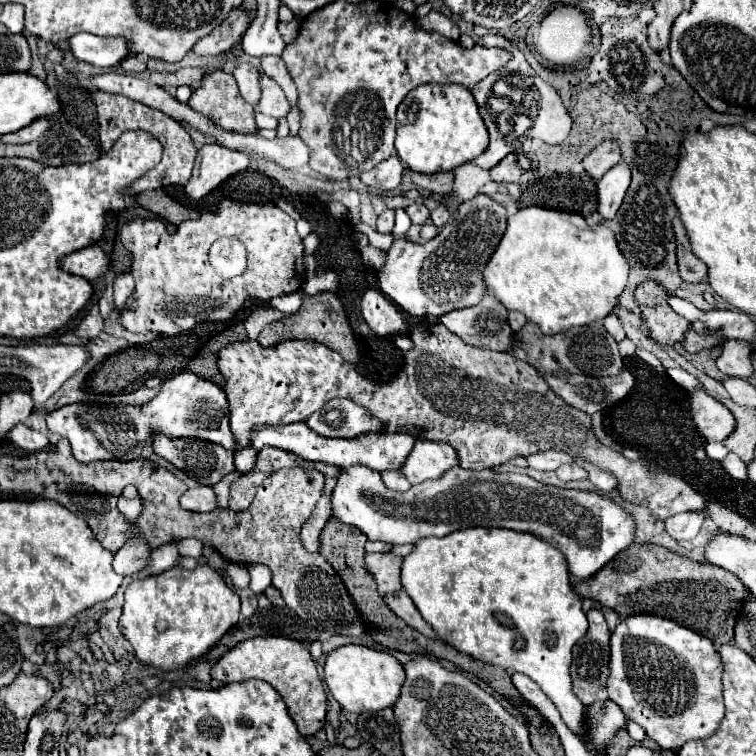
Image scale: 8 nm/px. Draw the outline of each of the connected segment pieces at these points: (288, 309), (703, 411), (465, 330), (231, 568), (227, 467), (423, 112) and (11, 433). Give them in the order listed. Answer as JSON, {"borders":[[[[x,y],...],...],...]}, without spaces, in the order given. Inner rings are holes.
{"borders":[[[[292,292],[292,294],[282,294],[278,298],[270,298],[266,300],[266,306],[272,308],[272,310],[278,310],[282,314],[294,314],[302,304],[302,298],[298,292]]],[[[702,390],[690,392],[688,406],[698,432],[708,440],[724,440],[734,430],[734,416],[726,406]]],[[[484,294],[480,304],[448,312],[440,316],[440,322],[466,344],[504,352],[514,338],[506,316],[508,310],[496,298]]],[[[228,564],[226,572],[228,572],[228,576],[232,578],[232,582],[234,582],[234,586],[236,586],[238,590],[248,588],[248,584],[250,584],[250,576],[248,576],[248,570],[246,570],[244,566],[234,566],[234,564]]],[[[154,432],[154,440],[152,440],[152,450],[166,458],[170,464],[174,464],[178,470],[182,470],[184,474],[188,474],[190,478],[194,478],[200,484],[212,486],[216,482],[220,482],[226,474],[234,472],[234,452],[226,450],[224,446],[218,446],[214,442],[206,442],[206,440],[198,440],[198,438],[168,438],[166,434],[158,434]]],[[[422,84],[410,90],[398,106],[396,122],[396,152],[416,172],[434,174],[454,170],[478,158],[488,146],[488,132],[478,104],[470,90],[458,84]]],[[[18,424],[12,430],[8,430],[8,440],[12,444],[16,444],[18,448],[24,448],[24,450],[42,450],[50,444],[44,434],[32,430],[26,424]]]]}

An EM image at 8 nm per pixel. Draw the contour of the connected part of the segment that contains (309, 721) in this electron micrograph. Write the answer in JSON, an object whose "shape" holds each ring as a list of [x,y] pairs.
{"shape":[[[266,636],[266,638],[250,638],[240,644],[236,644],[230,652],[226,652],[214,666],[212,666],[212,678],[230,684],[230,682],[242,682],[250,678],[266,680],[272,684],[280,696],[284,698],[288,706],[288,714],[298,726],[298,732],[302,736],[312,736],[324,726],[326,716],[326,692],[322,688],[316,662],[312,660],[308,648],[290,638],[280,636]]]}

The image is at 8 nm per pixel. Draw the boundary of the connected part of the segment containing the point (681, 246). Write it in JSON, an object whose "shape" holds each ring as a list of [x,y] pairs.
{"shape":[[[674,218],[674,234],[676,234],[676,258],[678,258],[678,270],[680,270],[680,278],[684,282],[700,282],[706,278],[708,270],[706,270],[706,264],[696,258],[690,250],[690,242],[684,234],[684,228],[682,228],[682,222],[678,218]]]}

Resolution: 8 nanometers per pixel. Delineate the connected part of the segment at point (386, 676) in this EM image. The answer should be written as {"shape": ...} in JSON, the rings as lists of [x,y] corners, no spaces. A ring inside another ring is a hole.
{"shape":[[[350,644],[350,646],[340,646],[326,656],[324,678],[330,694],[344,710],[362,714],[394,706],[404,682],[404,668],[388,652],[378,652],[366,646]]]}

